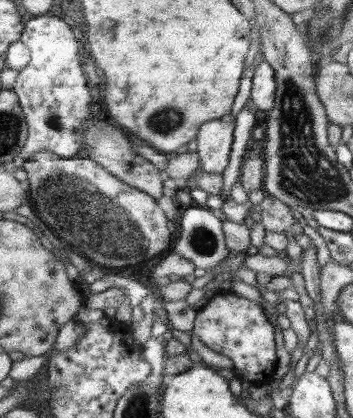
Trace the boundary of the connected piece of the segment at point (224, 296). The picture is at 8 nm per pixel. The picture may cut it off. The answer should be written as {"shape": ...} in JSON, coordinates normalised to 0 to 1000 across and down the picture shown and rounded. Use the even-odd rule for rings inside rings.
{"shape":[[[612,696],[586,727],[558,744],[538,792],[595,837],[663,864],[660,885],[683,907],[754,916],[773,904],[785,864],[776,780],[725,720],[657,699]]]}

